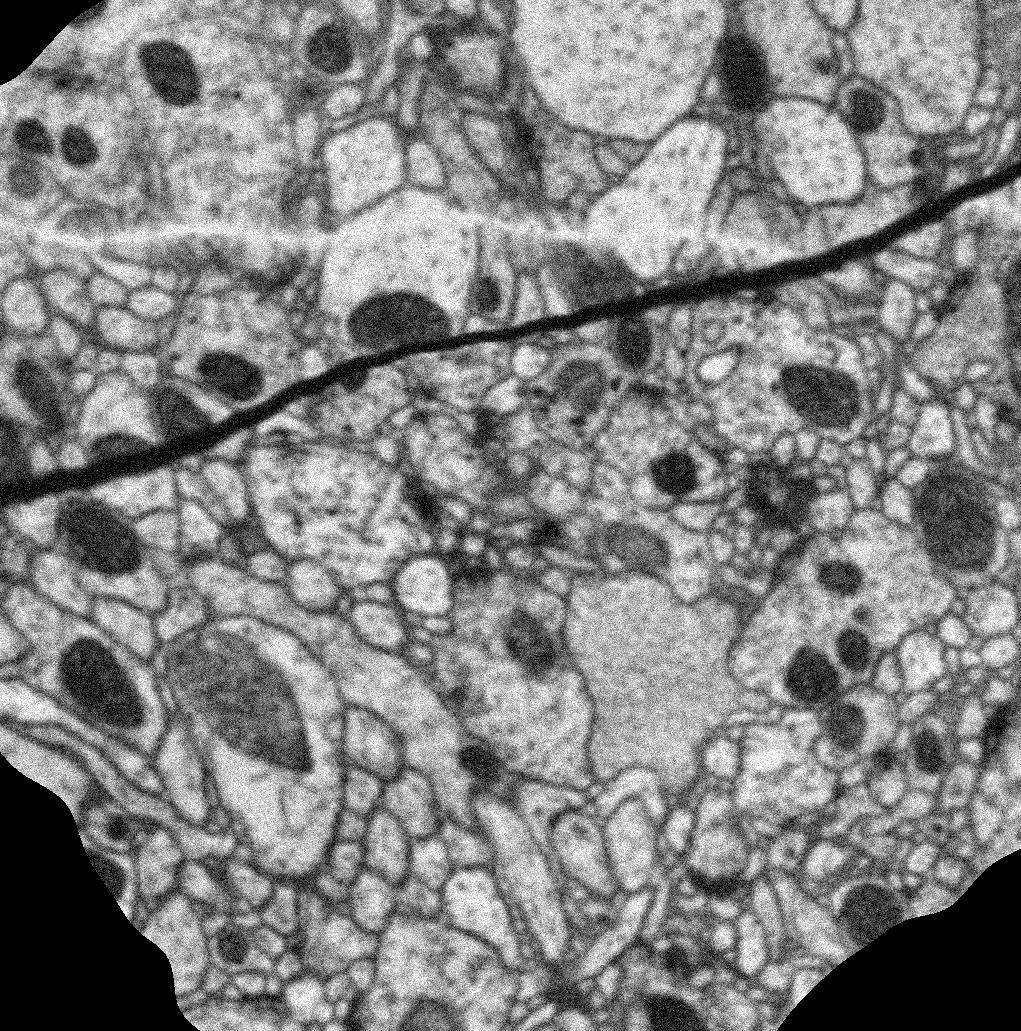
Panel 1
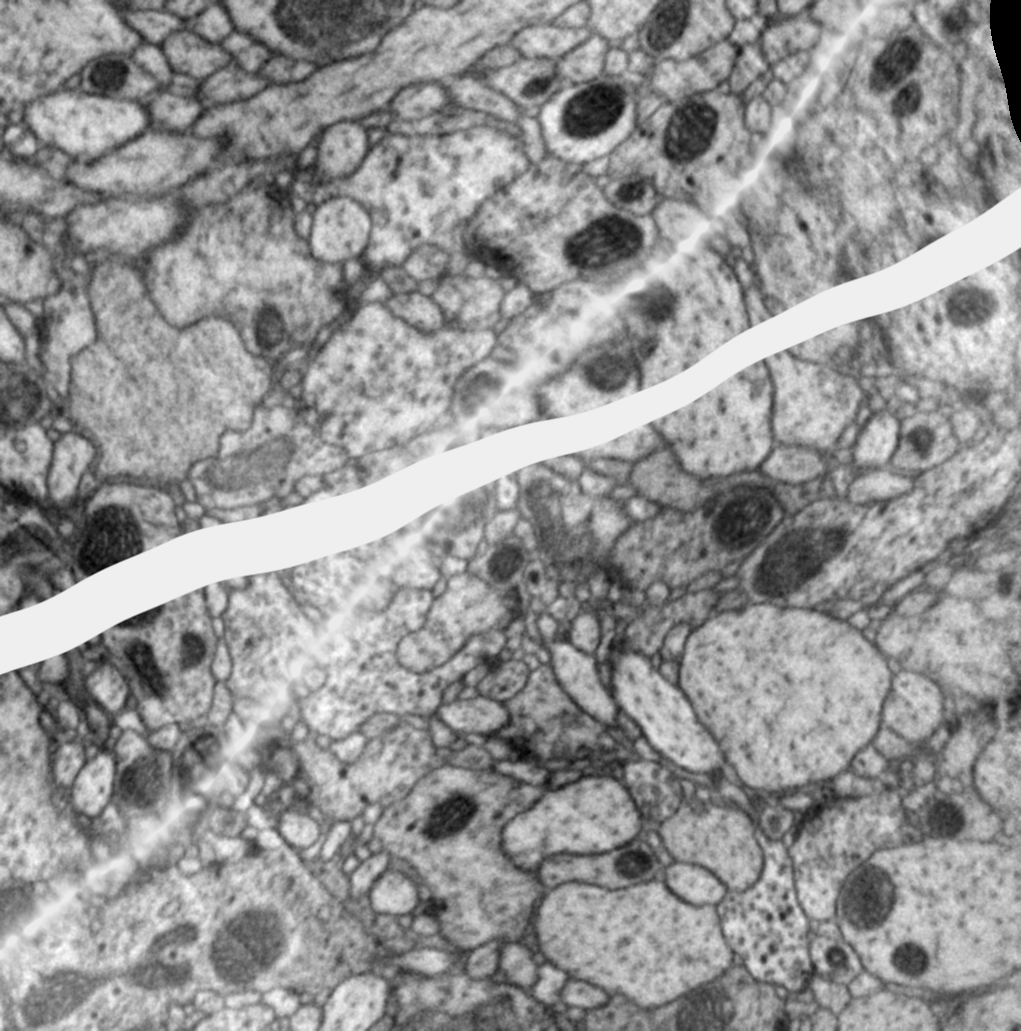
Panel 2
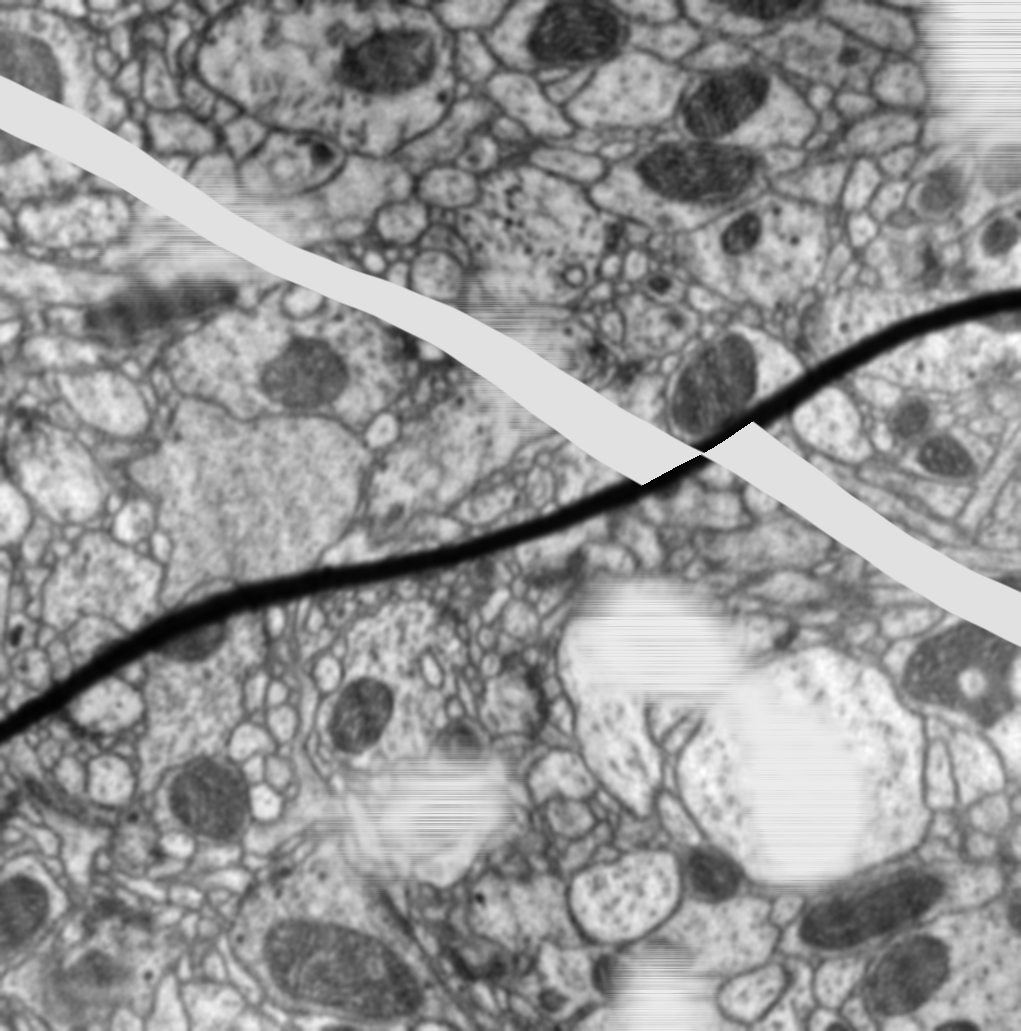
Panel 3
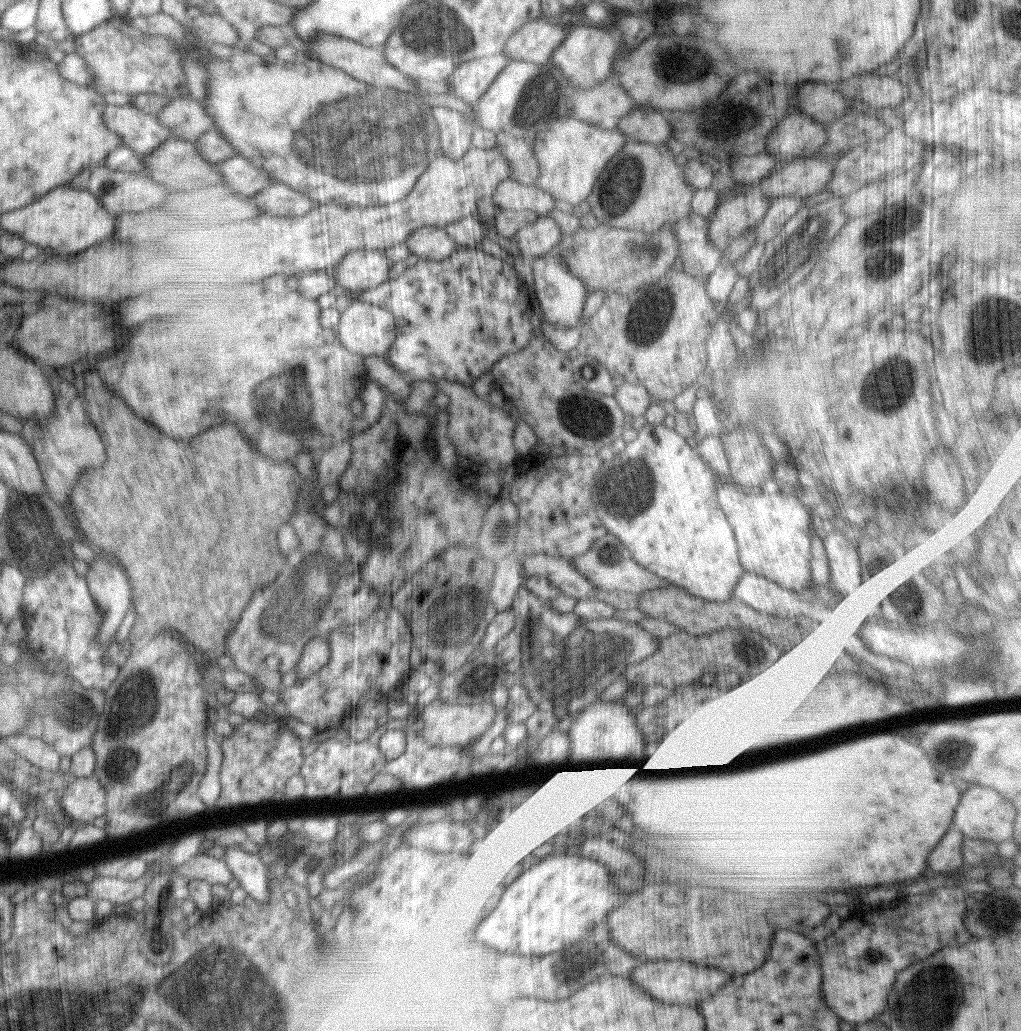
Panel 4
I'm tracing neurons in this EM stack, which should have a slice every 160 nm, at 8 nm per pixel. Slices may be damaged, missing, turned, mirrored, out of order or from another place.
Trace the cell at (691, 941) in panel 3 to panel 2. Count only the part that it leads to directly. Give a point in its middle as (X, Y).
(705, 834)

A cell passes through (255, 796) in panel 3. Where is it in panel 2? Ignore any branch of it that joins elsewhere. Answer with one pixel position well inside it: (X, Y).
(298, 829)

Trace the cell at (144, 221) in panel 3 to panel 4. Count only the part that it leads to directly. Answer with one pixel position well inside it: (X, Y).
(123, 192)

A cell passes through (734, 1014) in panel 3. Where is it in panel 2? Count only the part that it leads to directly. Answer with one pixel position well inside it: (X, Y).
(700, 887)

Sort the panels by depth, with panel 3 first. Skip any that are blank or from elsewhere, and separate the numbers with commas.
3, 1, 4, 2

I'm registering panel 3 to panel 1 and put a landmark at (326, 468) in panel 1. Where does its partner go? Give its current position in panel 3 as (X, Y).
(587, 245)

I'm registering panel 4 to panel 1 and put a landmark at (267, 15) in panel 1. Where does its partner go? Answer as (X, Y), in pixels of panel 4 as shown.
(954, 564)

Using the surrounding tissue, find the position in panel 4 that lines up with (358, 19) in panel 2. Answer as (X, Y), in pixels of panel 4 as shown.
(389, 152)

